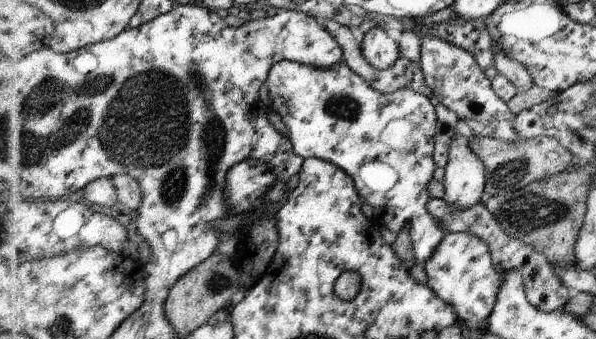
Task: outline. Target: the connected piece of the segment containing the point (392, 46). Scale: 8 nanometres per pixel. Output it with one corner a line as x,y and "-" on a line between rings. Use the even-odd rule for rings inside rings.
385,26
368,28
362,38
363,58
374,68
390,68
401,56
394,33

